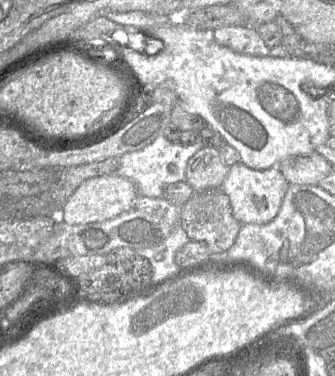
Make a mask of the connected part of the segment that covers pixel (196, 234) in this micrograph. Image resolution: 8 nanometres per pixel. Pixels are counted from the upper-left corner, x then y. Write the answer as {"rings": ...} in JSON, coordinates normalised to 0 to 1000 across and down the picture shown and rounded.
{"rings":[[[660,500],[579,511],[537,551],[537,596],[567,638],[615,652],[633,676],[675,670],[701,644],[722,598],[696,577],[684,529]]]}

